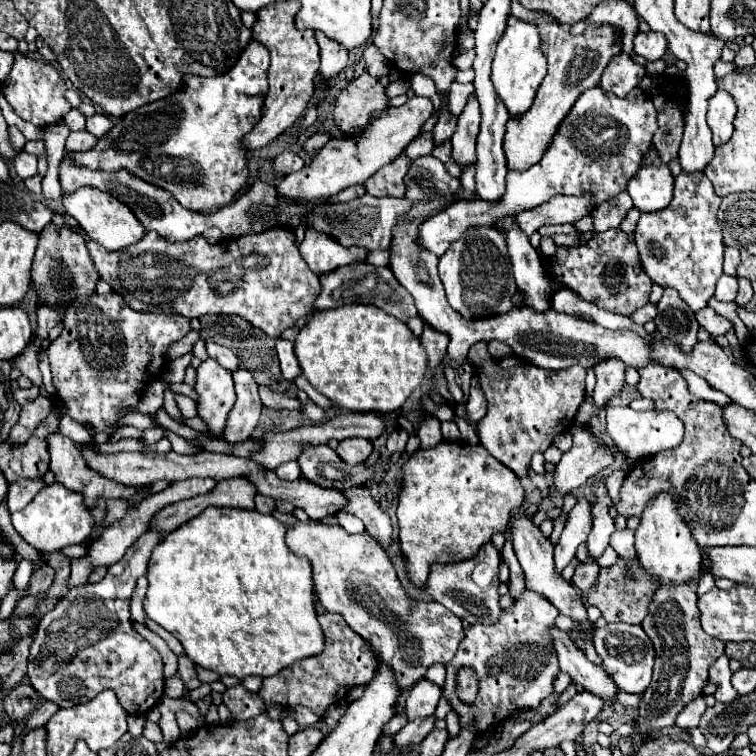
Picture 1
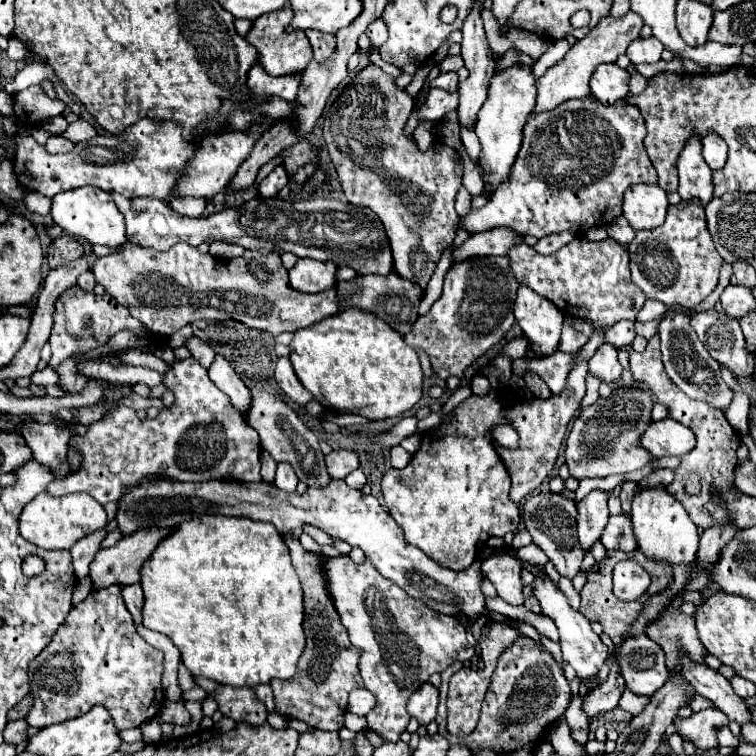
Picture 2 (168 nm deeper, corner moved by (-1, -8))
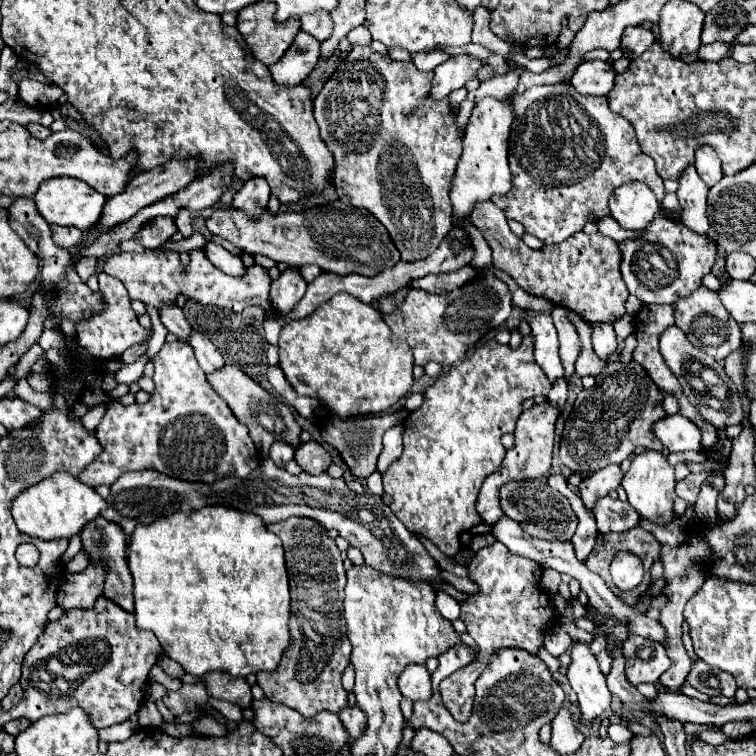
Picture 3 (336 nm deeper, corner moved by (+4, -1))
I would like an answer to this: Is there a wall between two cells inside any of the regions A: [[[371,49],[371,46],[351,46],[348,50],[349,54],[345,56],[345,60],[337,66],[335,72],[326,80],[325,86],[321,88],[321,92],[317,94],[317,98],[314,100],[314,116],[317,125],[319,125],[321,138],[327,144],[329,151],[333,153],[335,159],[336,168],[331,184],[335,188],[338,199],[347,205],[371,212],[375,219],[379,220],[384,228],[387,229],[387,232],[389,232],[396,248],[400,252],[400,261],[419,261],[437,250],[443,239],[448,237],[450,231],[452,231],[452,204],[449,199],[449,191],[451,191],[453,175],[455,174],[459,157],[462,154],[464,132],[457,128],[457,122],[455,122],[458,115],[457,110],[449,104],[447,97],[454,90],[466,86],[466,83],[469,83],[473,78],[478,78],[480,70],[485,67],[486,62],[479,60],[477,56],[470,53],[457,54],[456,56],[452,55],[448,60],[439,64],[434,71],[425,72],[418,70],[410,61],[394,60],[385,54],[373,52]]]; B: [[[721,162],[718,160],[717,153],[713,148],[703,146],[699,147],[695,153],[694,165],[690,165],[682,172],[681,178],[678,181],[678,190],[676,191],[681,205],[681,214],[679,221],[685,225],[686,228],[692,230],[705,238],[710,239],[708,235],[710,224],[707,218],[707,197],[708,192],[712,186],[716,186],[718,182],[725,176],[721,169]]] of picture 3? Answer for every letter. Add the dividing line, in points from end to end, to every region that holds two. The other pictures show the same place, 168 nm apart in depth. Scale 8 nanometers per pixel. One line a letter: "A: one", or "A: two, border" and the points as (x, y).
A: two, border (434, 71), (429, 94), (435, 99), (446, 97)
B: two, border (694, 165), (698, 176), (710, 188)

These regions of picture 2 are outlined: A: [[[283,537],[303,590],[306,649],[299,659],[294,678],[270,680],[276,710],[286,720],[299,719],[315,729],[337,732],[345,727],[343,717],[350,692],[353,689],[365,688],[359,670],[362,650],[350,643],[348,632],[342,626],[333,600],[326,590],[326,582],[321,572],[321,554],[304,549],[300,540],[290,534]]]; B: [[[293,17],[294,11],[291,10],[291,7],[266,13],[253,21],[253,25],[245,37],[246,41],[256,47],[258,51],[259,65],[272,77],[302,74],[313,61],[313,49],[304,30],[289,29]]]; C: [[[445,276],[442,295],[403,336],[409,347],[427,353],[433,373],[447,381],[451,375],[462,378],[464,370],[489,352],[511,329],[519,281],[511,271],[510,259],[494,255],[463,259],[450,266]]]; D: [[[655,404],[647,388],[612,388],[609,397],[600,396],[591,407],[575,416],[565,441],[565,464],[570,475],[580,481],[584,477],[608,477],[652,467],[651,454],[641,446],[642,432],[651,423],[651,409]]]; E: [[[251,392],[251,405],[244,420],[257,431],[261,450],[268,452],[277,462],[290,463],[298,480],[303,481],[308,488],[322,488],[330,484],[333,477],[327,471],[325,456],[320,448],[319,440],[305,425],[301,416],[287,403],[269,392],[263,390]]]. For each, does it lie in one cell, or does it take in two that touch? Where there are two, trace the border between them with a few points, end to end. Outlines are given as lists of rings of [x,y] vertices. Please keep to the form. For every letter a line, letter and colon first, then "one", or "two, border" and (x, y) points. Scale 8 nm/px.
A: one
B: one
C: one
D: one
E: one

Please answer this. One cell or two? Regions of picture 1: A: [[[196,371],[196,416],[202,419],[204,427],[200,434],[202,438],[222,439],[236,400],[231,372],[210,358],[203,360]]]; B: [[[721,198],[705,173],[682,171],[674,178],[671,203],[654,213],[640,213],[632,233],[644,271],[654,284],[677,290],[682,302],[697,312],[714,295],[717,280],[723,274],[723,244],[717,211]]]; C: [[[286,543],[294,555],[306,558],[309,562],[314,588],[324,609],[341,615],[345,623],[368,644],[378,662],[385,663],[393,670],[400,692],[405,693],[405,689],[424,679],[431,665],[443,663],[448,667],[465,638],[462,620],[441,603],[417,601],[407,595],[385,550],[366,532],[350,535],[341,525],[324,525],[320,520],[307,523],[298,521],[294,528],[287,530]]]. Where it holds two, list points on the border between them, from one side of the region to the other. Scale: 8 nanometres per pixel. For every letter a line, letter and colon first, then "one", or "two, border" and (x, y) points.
A: one
B: one
C: one

